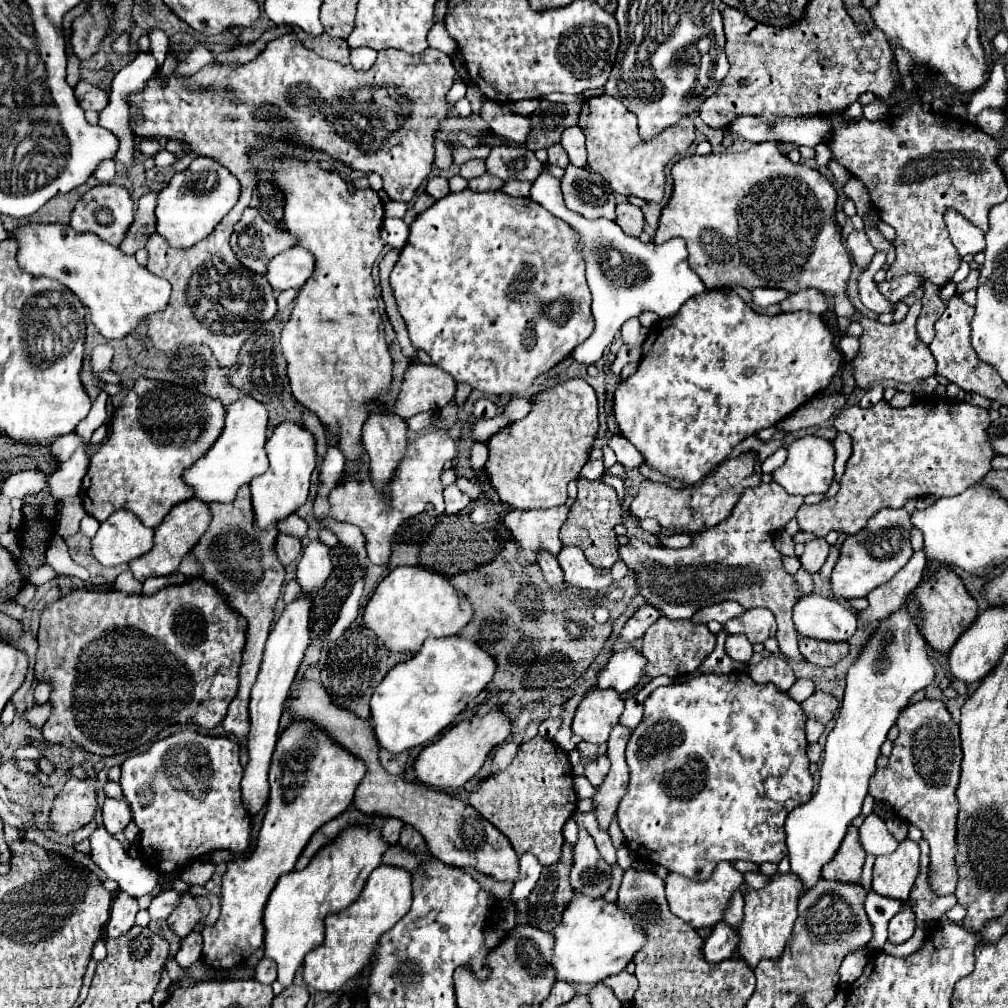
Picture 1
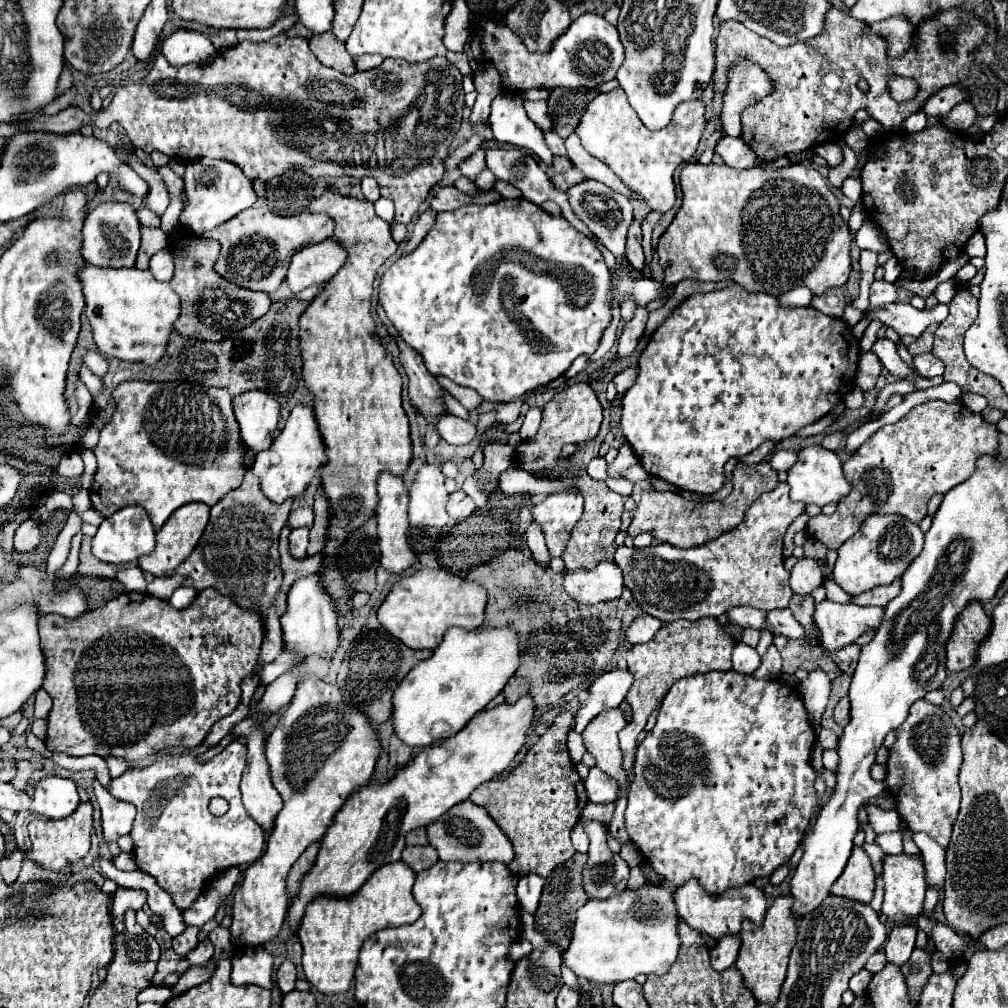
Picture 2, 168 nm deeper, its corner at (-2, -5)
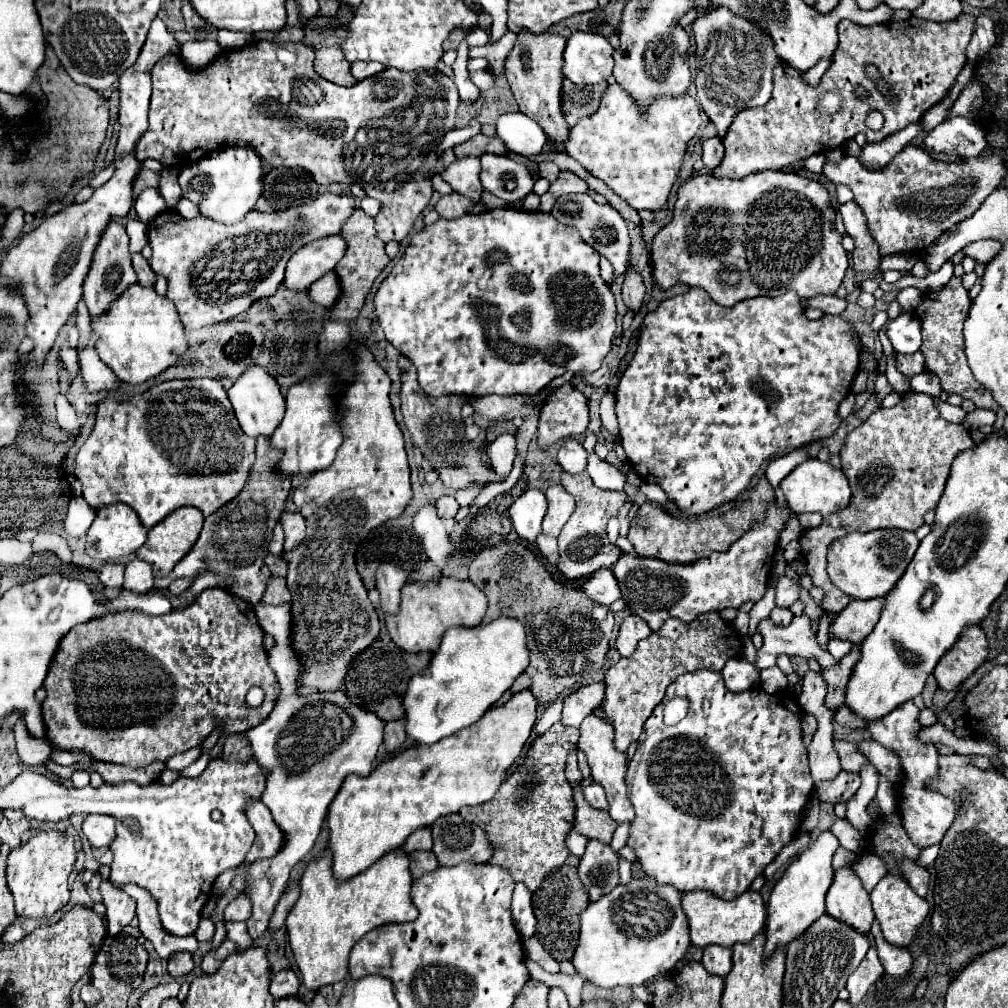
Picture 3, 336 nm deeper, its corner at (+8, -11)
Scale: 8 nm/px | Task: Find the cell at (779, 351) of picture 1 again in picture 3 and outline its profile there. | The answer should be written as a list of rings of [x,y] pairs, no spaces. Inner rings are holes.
[[[690,288],[690,292],[672,296],[664,300],[656,312],[644,318],[644,326],[640,330],[640,340],[634,358],[630,360],[618,388],[616,388],[616,416],[620,428],[620,442],[626,452],[628,462],[632,464],[634,472],[642,478],[642,482],[658,484],[666,492],[670,500],[674,500],[680,510],[688,512],[690,516],[704,514],[712,508],[718,508],[724,502],[730,502],[740,496],[740,492],[750,484],[752,476],[760,470],[760,466],[792,448],[802,448],[812,440],[820,440],[836,432],[840,426],[838,418],[838,404],[850,392],[850,384],[858,370],[858,346],[852,342],[852,324],[842,320],[840,316],[822,316],[820,320],[808,320],[800,306],[800,298],[796,292],[786,292],[776,298],[748,298],[730,308],[720,306],[714,302],[702,288]]]

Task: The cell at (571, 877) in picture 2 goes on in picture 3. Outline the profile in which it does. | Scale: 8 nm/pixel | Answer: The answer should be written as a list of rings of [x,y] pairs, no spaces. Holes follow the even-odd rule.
[[[568,856],[566,862],[556,868],[554,872],[550,872],[542,886],[534,892],[534,898],[532,898],[532,908],[534,908],[534,914],[536,914],[536,934],[534,938],[540,940],[540,944],[554,956],[554,960],[562,962],[562,960],[570,960],[572,958],[572,952],[576,948],[576,940],[578,940],[578,914],[588,906],[588,894],[578,878],[578,858],[576,856]]]

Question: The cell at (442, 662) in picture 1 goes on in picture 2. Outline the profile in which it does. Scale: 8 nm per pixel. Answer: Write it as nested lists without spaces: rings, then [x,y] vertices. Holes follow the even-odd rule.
[[[450,628],[430,660],[420,662],[394,692],[394,732],[408,746],[432,746],[460,732],[468,720],[498,696],[520,666],[522,650],[512,628]]]

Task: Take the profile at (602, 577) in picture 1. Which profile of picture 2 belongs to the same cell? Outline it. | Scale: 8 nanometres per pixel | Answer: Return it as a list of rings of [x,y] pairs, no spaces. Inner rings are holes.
[[[600,562],[596,570],[578,570],[564,574],[566,592],[582,604],[598,604],[620,598],[624,590],[622,570],[614,562]]]

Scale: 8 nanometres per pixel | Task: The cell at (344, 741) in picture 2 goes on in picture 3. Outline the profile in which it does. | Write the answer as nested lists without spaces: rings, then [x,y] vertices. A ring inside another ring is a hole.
[[[258,604],[254,610],[262,630],[272,634],[276,640],[274,648],[268,652],[268,660],[276,674],[278,698],[270,716],[250,728],[244,736],[252,744],[256,762],[266,770],[266,788],[260,800],[270,808],[274,822],[284,834],[284,844],[276,856],[256,860],[248,866],[244,894],[252,902],[252,914],[246,920],[246,926],[252,940],[258,940],[268,930],[270,916],[288,884],[290,870],[312,850],[328,814],[328,806],[338,794],[344,778],[348,774],[368,776],[372,772],[372,762],[382,744],[384,724],[378,716],[372,716],[372,712],[364,712],[362,708],[348,704],[344,692],[342,702],[330,702],[330,694],[322,692],[302,696],[298,676],[304,666],[294,650],[292,606]]]

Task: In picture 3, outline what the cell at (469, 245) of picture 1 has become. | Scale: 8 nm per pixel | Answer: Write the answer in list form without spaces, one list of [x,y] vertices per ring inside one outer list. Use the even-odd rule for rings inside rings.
[[[494,208],[494,210],[484,210],[482,214],[466,214],[456,220],[440,218],[432,226],[426,226],[424,230],[420,230],[412,236],[412,242],[406,246],[406,252],[394,264],[390,276],[380,284],[380,288],[374,296],[374,314],[384,330],[386,340],[400,354],[410,358],[412,364],[416,366],[418,382],[424,392],[428,392],[432,396],[458,394],[458,396],[470,396],[470,398],[480,398],[480,396],[488,396],[488,394],[532,396],[532,394],[538,394],[554,378],[562,376],[568,370],[572,370],[572,372],[598,370],[602,358],[612,348],[612,338],[616,332],[616,302],[614,302],[610,286],[600,278],[598,258],[600,258],[600,254],[580,238],[576,228],[558,222],[552,214],[544,214],[544,212],[534,214],[534,212],[526,212],[526,210]],[[486,268],[490,270],[488,286],[480,288],[480,278],[486,274]]]

